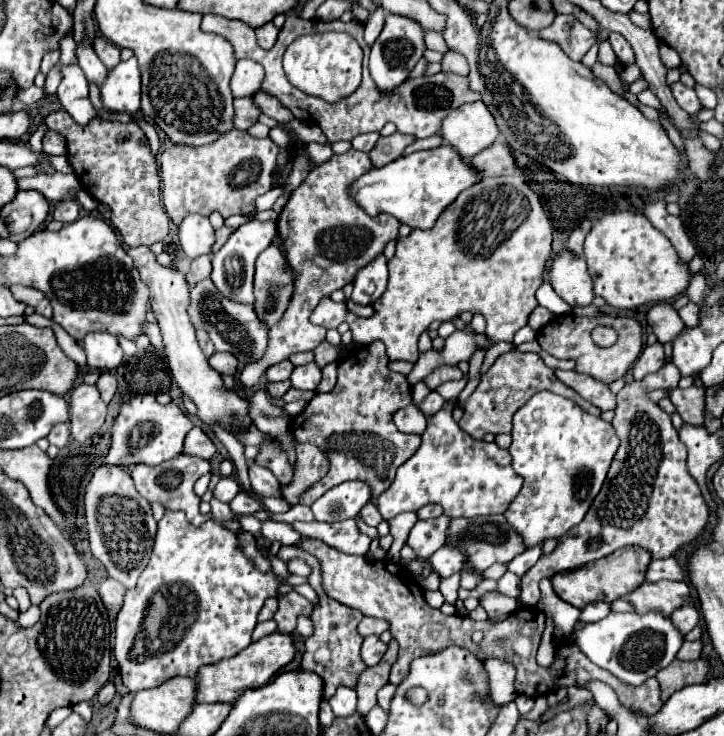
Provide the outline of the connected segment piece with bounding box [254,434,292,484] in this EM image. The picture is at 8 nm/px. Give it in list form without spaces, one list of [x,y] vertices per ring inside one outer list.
[[[264,434],[264,442],[260,444],[260,452],[254,458],[254,462],[272,470],[272,474],[280,480],[280,484],[292,482],[292,464],[288,462],[286,448],[278,438]]]

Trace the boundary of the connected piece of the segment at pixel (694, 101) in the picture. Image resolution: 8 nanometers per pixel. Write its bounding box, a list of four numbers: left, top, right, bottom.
[672,82,702,114]

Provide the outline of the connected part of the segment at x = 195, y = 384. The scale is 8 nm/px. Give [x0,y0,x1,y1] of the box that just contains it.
[128,246,252,430]

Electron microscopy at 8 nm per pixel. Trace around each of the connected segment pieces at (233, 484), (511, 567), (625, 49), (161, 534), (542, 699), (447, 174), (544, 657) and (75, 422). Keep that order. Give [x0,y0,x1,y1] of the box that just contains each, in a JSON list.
[[214,476,240,504],[506,546,540,576],[608,32,634,66],[114,510,280,692],[524,696,548,720],[354,144,480,230],[536,617,555,667],[70,384,106,442]]

